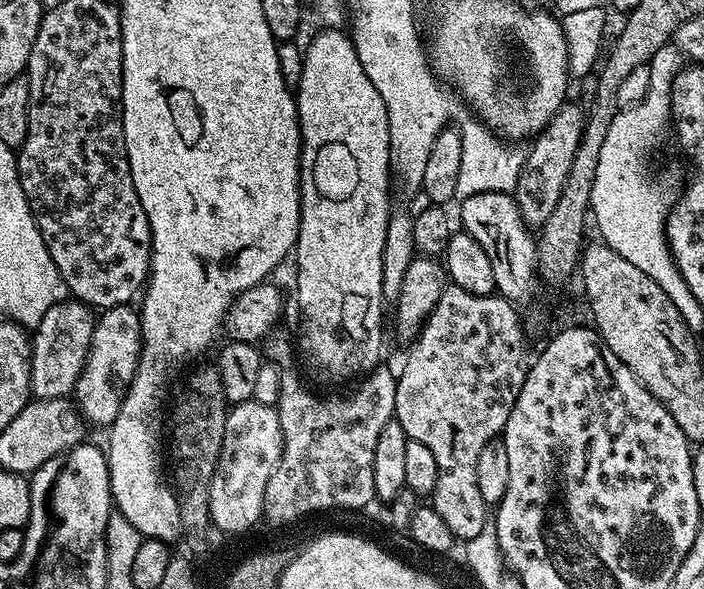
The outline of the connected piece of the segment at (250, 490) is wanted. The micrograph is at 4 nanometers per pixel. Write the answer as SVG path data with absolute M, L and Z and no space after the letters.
M254 399L244 400L240 404L231 405L226 418L225 437L222 438L221 454L217 460L213 480L210 482L211 523L217 524L225 534L244 532L252 528L264 515L264 499L266 486L270 476L274 474L283 452L283 428L275 407L263 405Z

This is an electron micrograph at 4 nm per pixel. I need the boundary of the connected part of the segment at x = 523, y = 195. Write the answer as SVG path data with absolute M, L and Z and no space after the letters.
M566 102L554 114L554 118L550 118L550 122L540 131L539 136L531 141L532 149L527 149L514 193L516 205L525 224L542 226L546 218L550 218L554 206L558 206L558 198L562 198L562 186L566 186L566 174L570 174L574 154L578 154L580 135L584 133L585 123L585 109L580 109L572 102Z

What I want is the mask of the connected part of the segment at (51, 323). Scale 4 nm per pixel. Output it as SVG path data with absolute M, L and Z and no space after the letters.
M75 298L50 306L42 314L42 322L31 333L32 361L30 362L30 386L32 396L38 400L63 400L76 391L76 383L84 369L88 351L92 348L94 334L93 309Z

